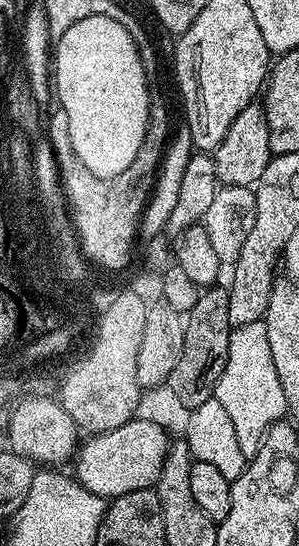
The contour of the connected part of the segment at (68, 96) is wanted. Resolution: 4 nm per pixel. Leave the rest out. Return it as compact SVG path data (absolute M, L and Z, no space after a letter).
M96 16L86 18L82 22L76 22L74 26L69 27L65 31L63 37L56 41L56 47L52 52L52 88L56 93L56 98L58 94L57 103L64 110L64 114L68 114L68 138L72 138L72 150L76 150L76 158L80 158L80 162L84 162L84 166L101 179L111 179L123 173L124 170L132 165L132 158L140 150L140 144L144 135L144 122L149 118L149 108L152 101L152 95L146 89L146 83L148 83L148 77L141 65L137 46L134 45L128 30L124 30L124 26L120 22L113 21L112 18Z

